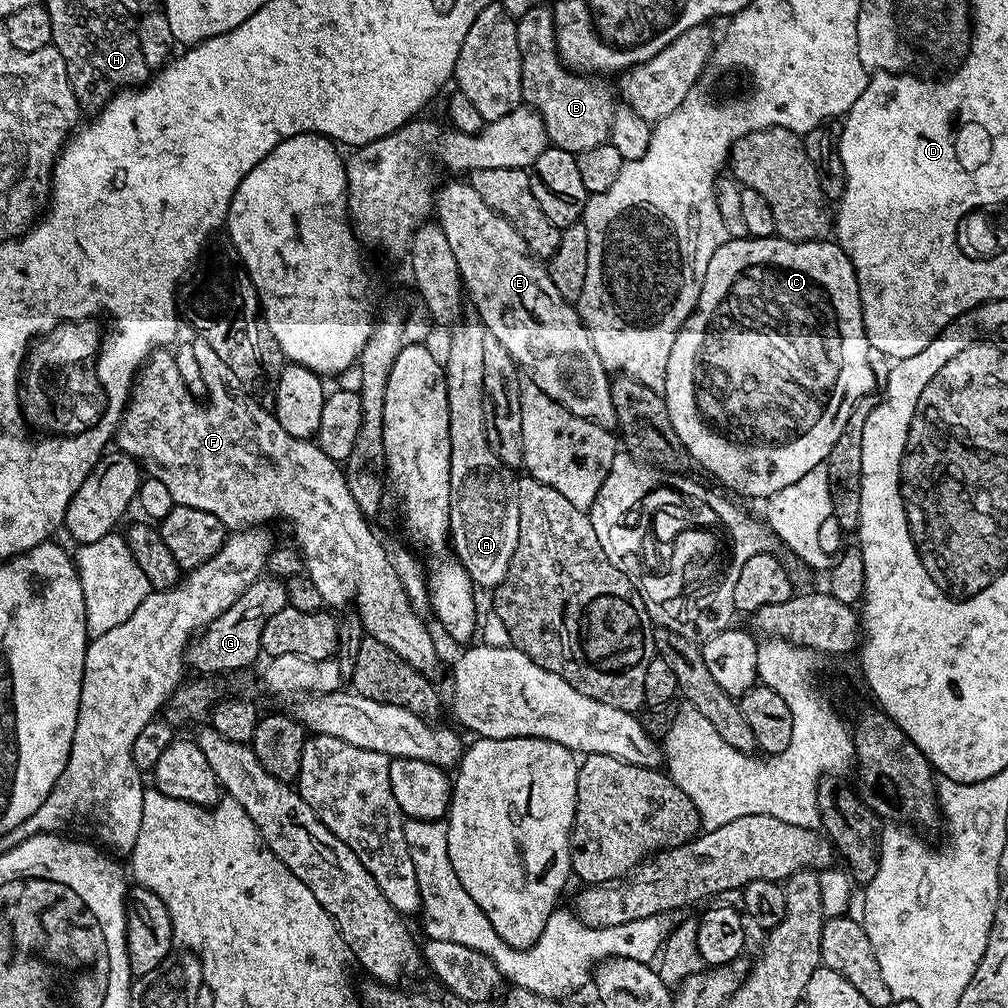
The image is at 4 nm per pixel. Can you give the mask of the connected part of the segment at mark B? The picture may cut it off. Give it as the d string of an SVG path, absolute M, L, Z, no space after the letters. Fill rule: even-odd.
M545 6L526 10L526 14L516 20L518 54L522 62L520 99L540 116L551 147L577 153L609 143L614 123L614 103L607 86L596 81L599 79L589 78L569 68L560 59L552 14L553 9Z

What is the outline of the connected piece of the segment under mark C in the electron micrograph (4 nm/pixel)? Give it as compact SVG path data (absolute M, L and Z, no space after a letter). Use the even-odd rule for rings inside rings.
M777 235L766 238L748 236L745 239L727 239L722 246L718 246L718 250L714 250L714 258L710 258L710 266L706 266L706 278L702 282L700 300L678 330L674 346L670 346L670 362L666 362L666 382L662 393L666 410L670 414L670 423L674 426L685 453L689 457L693 456L710 475L725 484L729 493L767 498L776 494L778 490L793 485L814 466L827 461L834 442L838 442L838 437L846 427L850 410L854 410L857 402L873 391L872 387L877 387L878 381L870 370L870 362L866 362L866 350L869 346L868 334L864 330L856 271L839 244L828 238L794 242L781 240Z

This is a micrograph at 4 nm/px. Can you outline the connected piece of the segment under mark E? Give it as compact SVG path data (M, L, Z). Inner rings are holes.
M456 178L453 184L439 185L435 193L434 220L440 225L442 234L446 234L450 250L454 250L467 297L476 306L475 315L484 325L487 335L502 342L517 365L525 373L528 371L527 379L550 398L566 406L566 410L603 428L615 429L616 411L610 394L610 373L604 367L602 358L598 358L594 342L590 342L590 334L577 305L558 294L554 282L550 282L547 267L529 252L526 242L520 237L520 231L505 216L486 206L486 202L482 202L482 194L478 194L471 183L464 181L463 184L460 180L463 179Z

